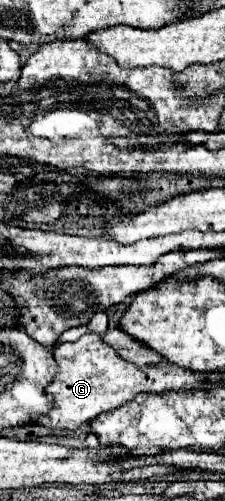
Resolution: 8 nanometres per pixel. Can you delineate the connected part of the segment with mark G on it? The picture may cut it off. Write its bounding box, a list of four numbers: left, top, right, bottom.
[33,334,201,430]

